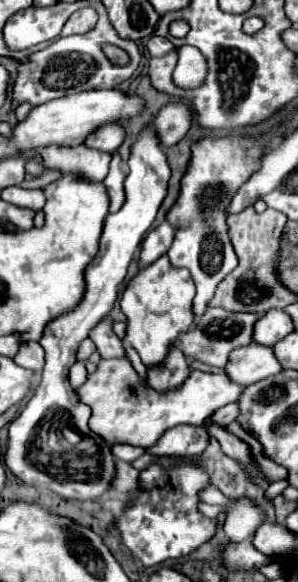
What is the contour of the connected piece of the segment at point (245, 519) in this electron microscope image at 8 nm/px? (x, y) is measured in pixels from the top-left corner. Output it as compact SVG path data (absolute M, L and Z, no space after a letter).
M224 496L222 504L228 506L228 514L226 514L226 522L224 522L226 540L230 544L236 544L236 542L252 538L254 536L252 532L256 532L256 528L264 520L264 510L260 506L250 504L248 498L240 498L238 502L232 502Z

